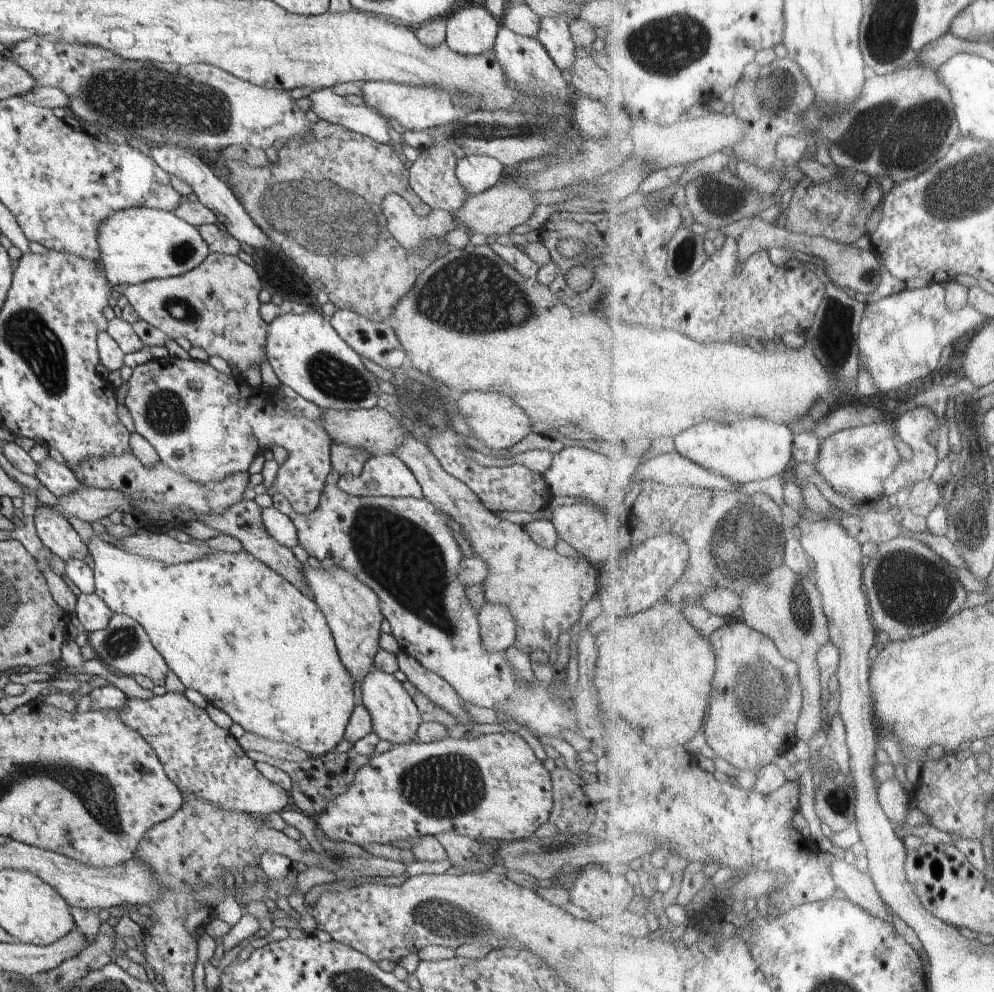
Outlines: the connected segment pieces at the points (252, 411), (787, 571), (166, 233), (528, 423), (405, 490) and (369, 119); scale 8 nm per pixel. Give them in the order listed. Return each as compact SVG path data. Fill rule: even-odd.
M168 357L152 359L137 366L128 380L128 395L125 405L130 411L136 433L150 442L158 452L161 461L168 467L185 474L192 482L208 484L220 482L230 474L247 471L252 460L273 446L284 448L288 457L280 465L277 476L266 494L282 494L296 513L301 515L314 512L319 504L326 476L330 474L330 448L332 438L328 432L308 418L290 415L284 407L270 404L257 392L249 394L242 380L227 376L212 367L208 361L197 361L194 358Z
M786 564L770 572L766 578L762 578L762 582L752 584L744 592L743 598L742 610L747 623L775 640L784 656L800 666L800 684L805 692L804 708L796 734L799 740L810 740L823 726L821 718L822 709L825 708L819 654L833 637L831 620L825 610L824 594L813 578L794 572Z
M136 206L110 214L98 226L100 262L111 286L136 285L150 279L182 275L196 268L211 252L198 227L184 222L173 211Z
M465 392L454 396L456 411L462 415L463 420L470 430L474 430L475 438L484 442L490 448L508 449L518 444L523 438L530 434L533 420L508 396L499 392Z
M381 454L367 459L358 476L339 476L338 488L357 497L424 497L412 471L395 454Z
M331 87L310 92L311 115L330 124L360 132L372 139L387 142L390 134L395 137L395 127L387 119L378 117L370 106L353 105L345 97L332 92Z

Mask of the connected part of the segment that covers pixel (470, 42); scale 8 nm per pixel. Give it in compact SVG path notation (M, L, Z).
M482 2L466 6L446 23L446 38L450 50L464 56L478 56L493 50L498 28L502 26Z

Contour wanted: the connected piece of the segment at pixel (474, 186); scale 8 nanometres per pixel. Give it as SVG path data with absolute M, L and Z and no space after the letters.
M465 155L457 162L456 178L466 188L466 194L478 194L505 179L504 163L488 155Z

